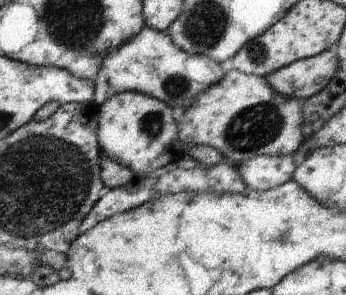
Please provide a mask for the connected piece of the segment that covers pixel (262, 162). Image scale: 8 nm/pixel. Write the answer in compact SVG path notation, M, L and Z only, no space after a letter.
M263 154L240 163L236 169L248 188L264 192L293 180L296 167L292 156Z

